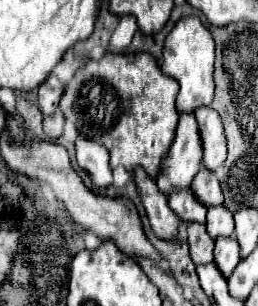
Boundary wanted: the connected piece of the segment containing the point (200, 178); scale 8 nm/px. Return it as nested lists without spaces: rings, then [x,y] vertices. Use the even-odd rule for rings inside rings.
[[[200,169],[198,175],[194,177],[192,181],[192,189],[196,193],[196,197],[206,205],[220,205],[224,203],[224,195],[222,195],[222,187],[220,187],[220,181],[216,177],[214,171],[210,169]]]

